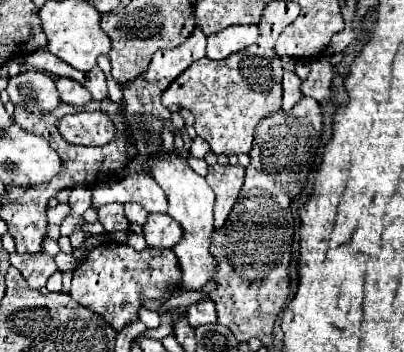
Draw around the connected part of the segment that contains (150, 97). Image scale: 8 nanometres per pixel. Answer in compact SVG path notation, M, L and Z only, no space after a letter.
M195 28L193 34L191 34L181 46L177 46L177 48L173 48L173 50L159 50L159 52L153 56L153 60L151 60L151 64L149 64L149 70L147 70L143 76L139 76L137 80L129 82L127 88L123 88L123 94L125 94L125 96L123 96L123 104L125 104L127 120L131 120L133 114L137 114L137 116L149 114L149 116L157 116L157 118L167 120L167 118L169 118L169 110L161 104L161 94L167 90L169 84L173 84L173 80L175 80L187 66L191 66L195 60L199 60L199 58L205 56L205 44L207 44L207 36L205 36L199 28Z

